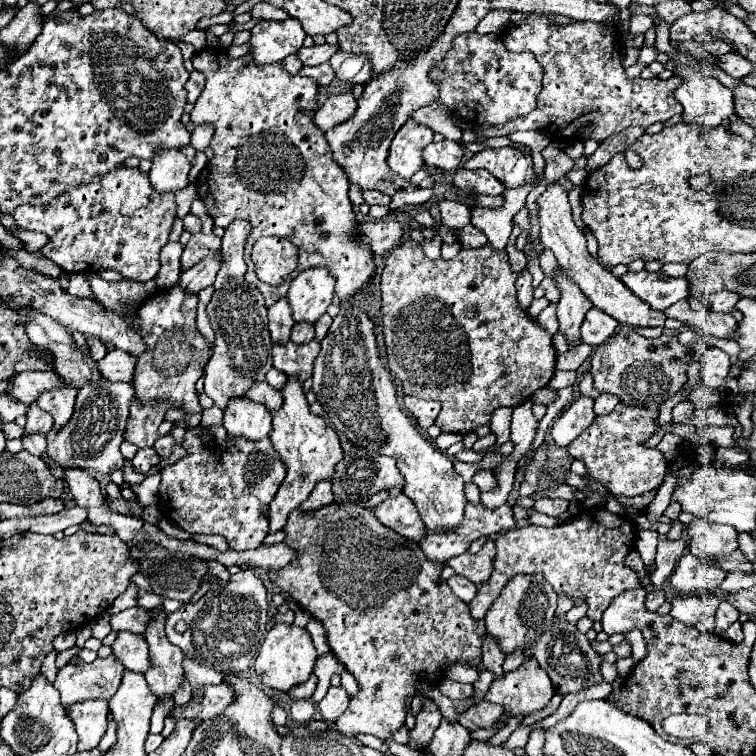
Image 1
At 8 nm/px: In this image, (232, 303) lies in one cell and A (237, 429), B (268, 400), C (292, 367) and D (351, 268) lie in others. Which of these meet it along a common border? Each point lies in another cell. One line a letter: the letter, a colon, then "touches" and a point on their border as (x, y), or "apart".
A: touches (232, 399)
B: touches (254, 385)
C: touches (271, 356)
D: touches (257, 290)

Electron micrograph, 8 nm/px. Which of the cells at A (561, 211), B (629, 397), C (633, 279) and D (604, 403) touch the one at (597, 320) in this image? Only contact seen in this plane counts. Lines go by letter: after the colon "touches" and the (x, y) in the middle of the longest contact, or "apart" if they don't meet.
A: touches (607, 313)
B: touches (605, 341)
C: apart
D: apart

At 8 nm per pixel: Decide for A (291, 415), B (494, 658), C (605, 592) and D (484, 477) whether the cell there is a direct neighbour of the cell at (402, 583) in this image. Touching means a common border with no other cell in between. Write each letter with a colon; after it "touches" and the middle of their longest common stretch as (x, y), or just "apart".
A: touches (287, 517)
B: touches (481, 648)
C: touches (471, 614)
D: apart

